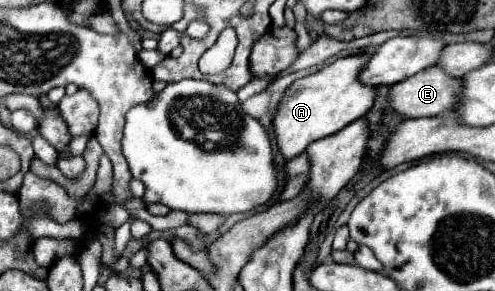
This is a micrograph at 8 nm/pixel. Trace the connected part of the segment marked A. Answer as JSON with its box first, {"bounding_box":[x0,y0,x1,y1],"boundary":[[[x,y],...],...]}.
{"bounding_box":[273,53,375,159],"boundary":[[[369,53],[351,55],[337,59],[335,63],[323,67],[321,71],[297,79],[283,95],[279,109],[273,117],[273,129],[277,137],[279,151],[285,159],[293,159],[305,151],[305,147],[317,139],[341,131],[349,123],[361,119],[373,105],[375,87],[365,87],[359,81],[359,71],[369,61]]]}

